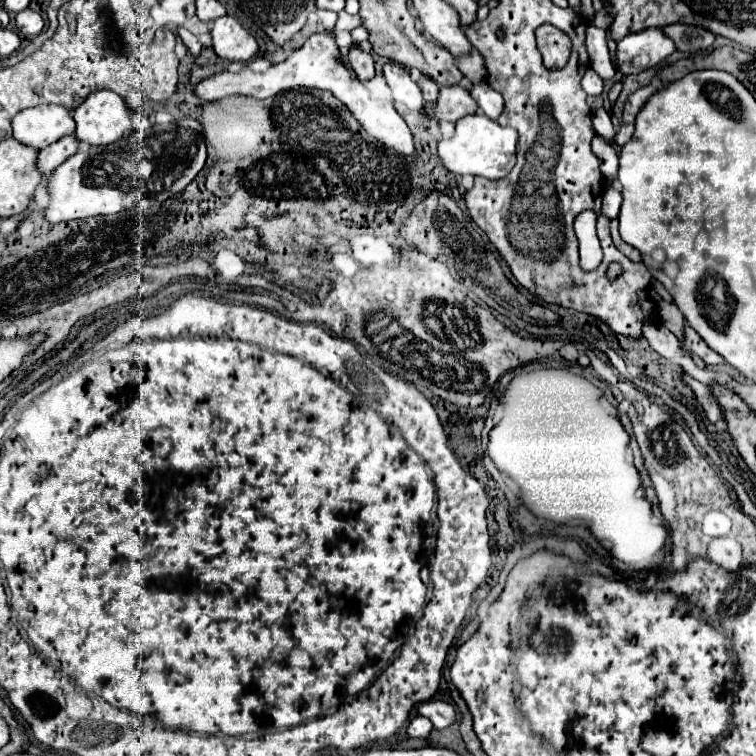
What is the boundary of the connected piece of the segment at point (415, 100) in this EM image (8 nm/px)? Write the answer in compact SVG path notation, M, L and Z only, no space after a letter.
M387 61L383 65L383 77L387 79L389 89L393 91L395 99L401 99L401 103L405 107L409 107L411 111L419 111L423 109L423 97L421 97L421 89L419 85L411 79L409 71L403 69L399 63L395 61Z

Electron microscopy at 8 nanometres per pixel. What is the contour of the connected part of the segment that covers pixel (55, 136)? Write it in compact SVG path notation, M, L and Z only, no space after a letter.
M37 105L23 109L13 117L13 137L25 145L35 145L35 149L45 149L47 145L59 141L65 135L75 133L73 113L63 105Z

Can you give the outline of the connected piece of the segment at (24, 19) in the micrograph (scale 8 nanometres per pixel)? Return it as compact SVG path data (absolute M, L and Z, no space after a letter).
M33 9L19 11L17 17L15 17L15 21L17 21L17 29L21 31L23 37L35 37L35 35L39 35L41 29L43 29L43 25L45 25L43 17L37 11L33 11Z

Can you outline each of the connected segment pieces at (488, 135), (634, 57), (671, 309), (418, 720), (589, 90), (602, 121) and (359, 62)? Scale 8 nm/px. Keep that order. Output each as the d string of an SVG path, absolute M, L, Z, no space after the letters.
M473 113L457 121L453 137L441 139L437 145L437 153L445 169L453 175L479 175L485 179L503 179L515 167L515 145L517 145L515 129L499 127L489 117Z
M645 29L631 33L617 43L615 59L619 73L641 73L649 67L655 67L659 61L669 57L675 51L675 45L661 29Z
M662 300L659 303L659 315L663 318L663 325L676 335L682 349L685 352L689 352L684 346L683 328L685 326L685 319L678 307L674 303Z
M415 717L415 719L411 719L407 733L409 733L409 737L427 739L431 735L431 731L433 731L433 725L431 725L431 721L427 717Z
M589 69L589 71L583 75L581 85L583 85L583 91L585 91L587 95L601 95L601 91L603 91L603 79L601 79L593 69Z
M603 107L593 113L593 127L595 127L595 131L597 131L603 139L607 139L607 141L613 141L613 139L615 139L617 129L615 129L615 125L611 123L611 117L609 117L609 113L607 113Z
M353 43L353 49L349 51L349 61L351 61L351 67L355 71L355 75L361 79L361 81L367 81L375 75L375 69L373 69L373 59L369 53L363 53L361 49L355 47Z

